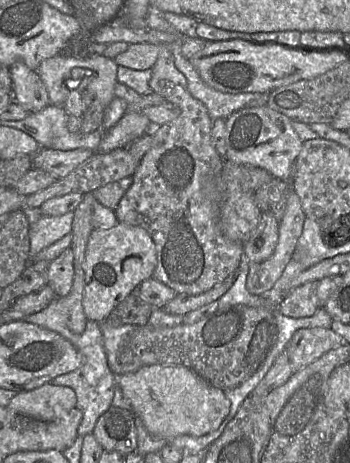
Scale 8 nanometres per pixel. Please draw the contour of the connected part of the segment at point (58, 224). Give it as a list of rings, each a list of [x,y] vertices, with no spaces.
[[[74,212],[62,216],[42,216],[29,227],[30,263],[43,249],[71,234]]]

